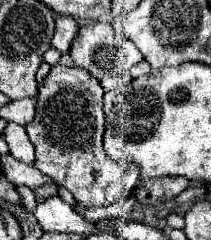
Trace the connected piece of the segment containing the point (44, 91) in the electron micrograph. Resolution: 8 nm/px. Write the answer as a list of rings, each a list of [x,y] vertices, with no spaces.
[[[54,65],[50,73],[44,79],[44,85],[38,93],[38,105],[36,105],[36,117],[30,125],[26,125],[26,133],[36,147],[36,167],[54,179],[60,187],[66,187],[76,203],[82,207],[106,207],[116,201],[124,201],[132,189],[138,183],[138,167],[136,165],[122,165],[118,161],[112,161],[106,157],[102,147],[102,135],[104,135],[104,111],[102,111],[102,97],[104,89],[100,87],[98,79],[90,77],[86,69],[78,67],[66,67],[66,65]]]

